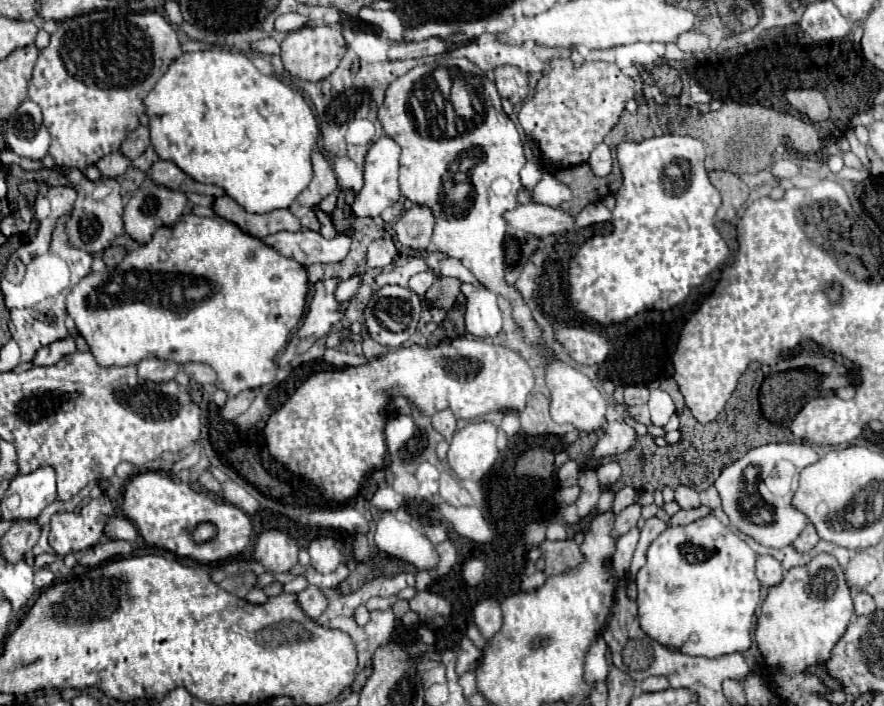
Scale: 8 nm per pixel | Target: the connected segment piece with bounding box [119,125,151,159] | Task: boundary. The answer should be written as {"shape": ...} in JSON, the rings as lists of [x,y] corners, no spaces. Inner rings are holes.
{"shape":[[[137,127],[127,139],[125,139],[125,143],[121,145],[121,153],[123,155],[127,155],[129,159],[135,159],[135,157],[139,157],[139,155],[143,155],[143,151],[147,149],[151,145],[151,137],[149,137],[149,129],[147,127]]]}

